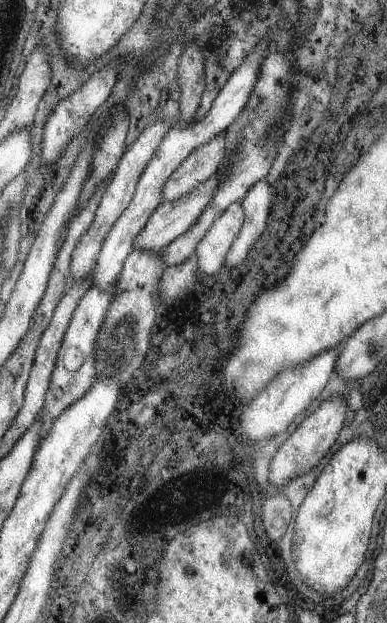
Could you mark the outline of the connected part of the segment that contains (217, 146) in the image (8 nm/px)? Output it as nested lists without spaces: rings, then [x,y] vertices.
[[[225,131],[215,135],[209,143],[197,147],[183,163],[171,173],[163,185],[161,203],[169,203],[191,193],[199,183],[215,175],[225,157]]]

